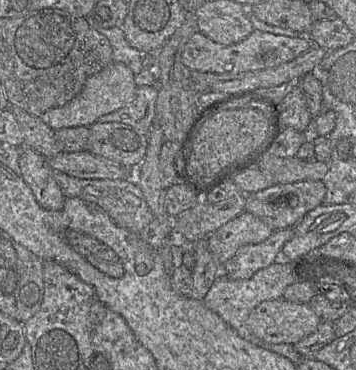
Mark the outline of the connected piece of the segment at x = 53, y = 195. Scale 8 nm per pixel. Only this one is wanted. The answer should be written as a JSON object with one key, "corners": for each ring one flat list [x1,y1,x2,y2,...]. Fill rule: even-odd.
{"corners":[[24,145,19,147,19,167,23,180,31,188,38,204,51,211,63,208,66,197,54,178,48,160]]}

